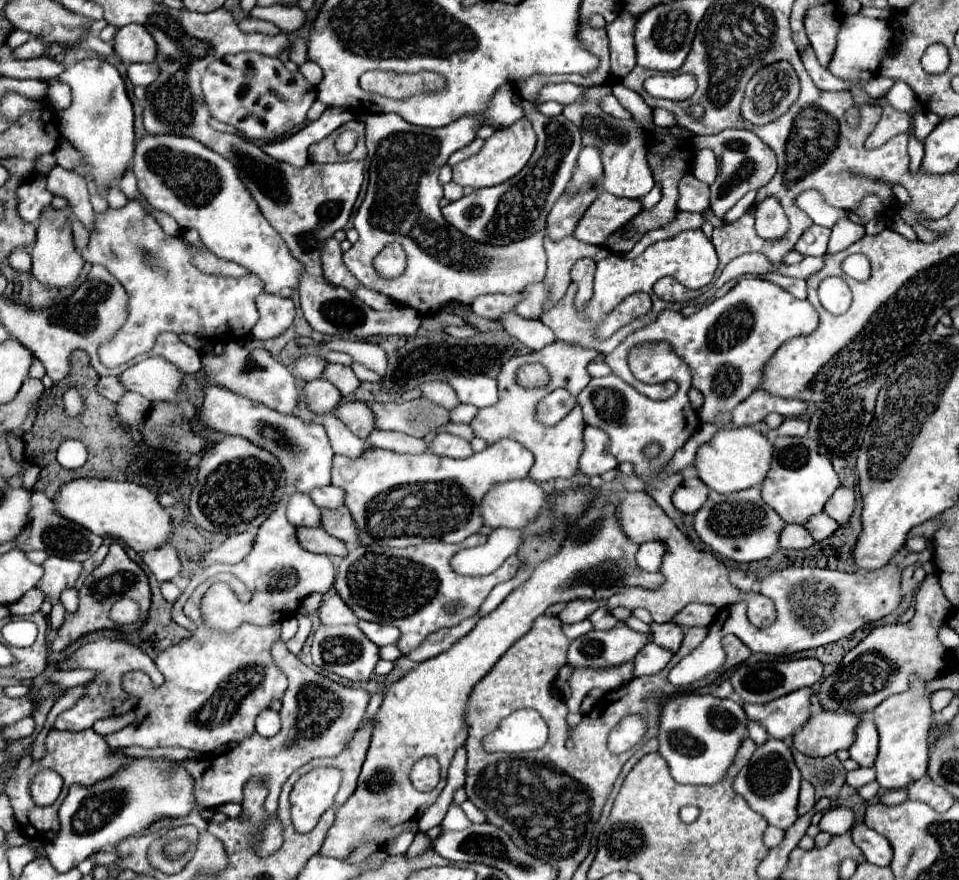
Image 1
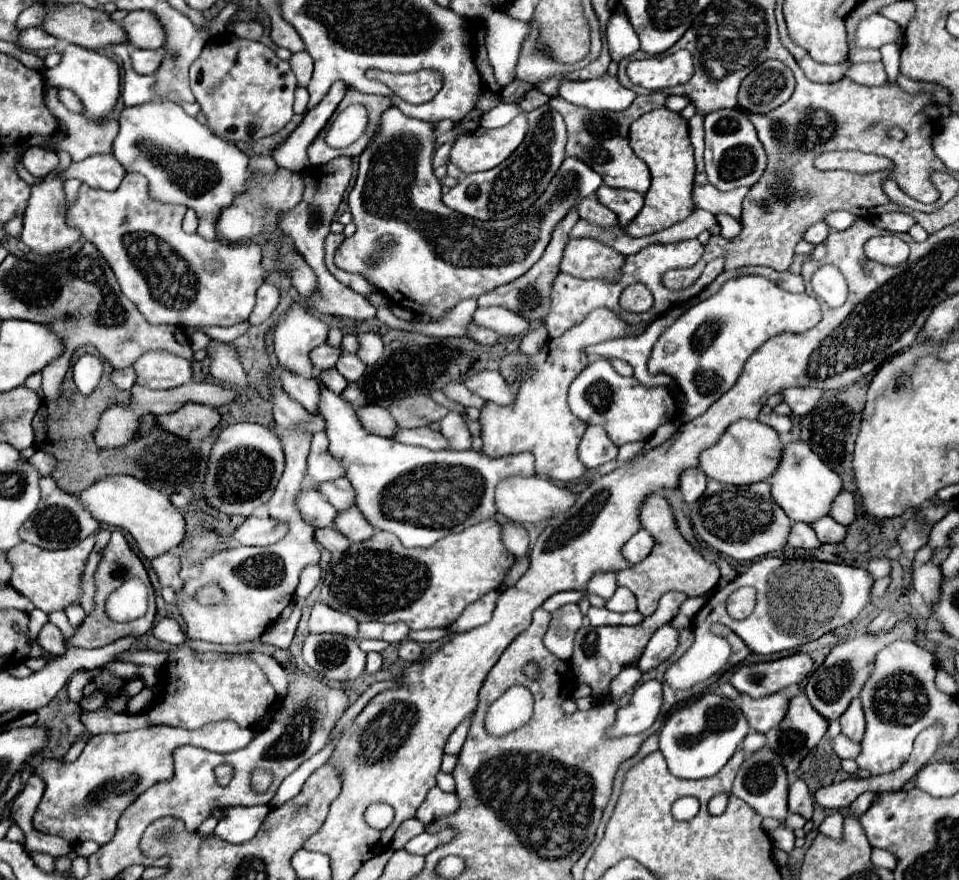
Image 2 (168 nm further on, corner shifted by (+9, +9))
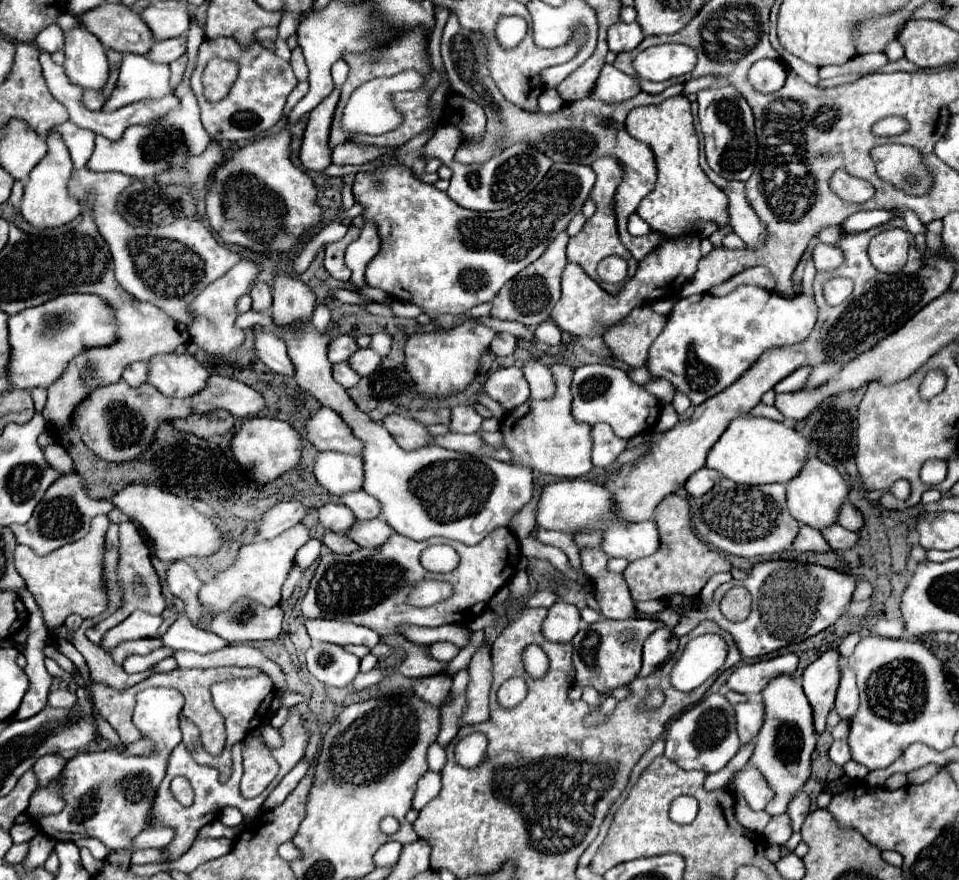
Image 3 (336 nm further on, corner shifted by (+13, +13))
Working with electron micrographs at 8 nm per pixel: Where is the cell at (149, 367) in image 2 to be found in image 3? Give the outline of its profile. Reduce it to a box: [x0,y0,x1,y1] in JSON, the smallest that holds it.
[147,353,209,397]

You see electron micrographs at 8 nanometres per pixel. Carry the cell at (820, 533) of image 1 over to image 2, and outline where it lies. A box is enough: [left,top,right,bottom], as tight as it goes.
[811,517,847,543]

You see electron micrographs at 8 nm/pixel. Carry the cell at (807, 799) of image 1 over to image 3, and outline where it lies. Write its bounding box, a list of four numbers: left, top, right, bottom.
[787,791,809,831]

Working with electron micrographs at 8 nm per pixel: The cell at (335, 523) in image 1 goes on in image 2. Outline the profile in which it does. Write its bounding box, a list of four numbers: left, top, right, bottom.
[333,507,375,541]

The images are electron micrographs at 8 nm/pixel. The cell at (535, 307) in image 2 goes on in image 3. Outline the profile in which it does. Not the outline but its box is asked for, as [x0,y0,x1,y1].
[491,231,569,325]

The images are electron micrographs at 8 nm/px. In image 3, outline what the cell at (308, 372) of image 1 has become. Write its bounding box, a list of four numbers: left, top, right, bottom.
[327,335,357,363]

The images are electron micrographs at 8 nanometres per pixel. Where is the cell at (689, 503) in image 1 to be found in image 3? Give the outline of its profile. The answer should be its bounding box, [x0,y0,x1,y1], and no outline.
[685,467,719,497]

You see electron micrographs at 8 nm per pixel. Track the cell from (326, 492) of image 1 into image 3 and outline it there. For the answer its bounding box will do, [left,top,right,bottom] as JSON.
[341,491,379,519]

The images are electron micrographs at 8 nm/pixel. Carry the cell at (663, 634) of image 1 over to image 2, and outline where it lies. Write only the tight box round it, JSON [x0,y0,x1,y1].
[637,625,679,673]

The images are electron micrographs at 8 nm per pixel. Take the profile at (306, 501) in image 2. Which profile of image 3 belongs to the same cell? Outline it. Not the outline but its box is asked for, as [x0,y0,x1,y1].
[317,503,355,533]

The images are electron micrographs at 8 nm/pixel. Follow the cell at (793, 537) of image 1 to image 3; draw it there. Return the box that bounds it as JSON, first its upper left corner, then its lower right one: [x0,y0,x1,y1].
[793,525,829,551]

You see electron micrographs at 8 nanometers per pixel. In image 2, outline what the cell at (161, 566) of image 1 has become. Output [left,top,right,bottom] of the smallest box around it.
[151,551,185,593]

